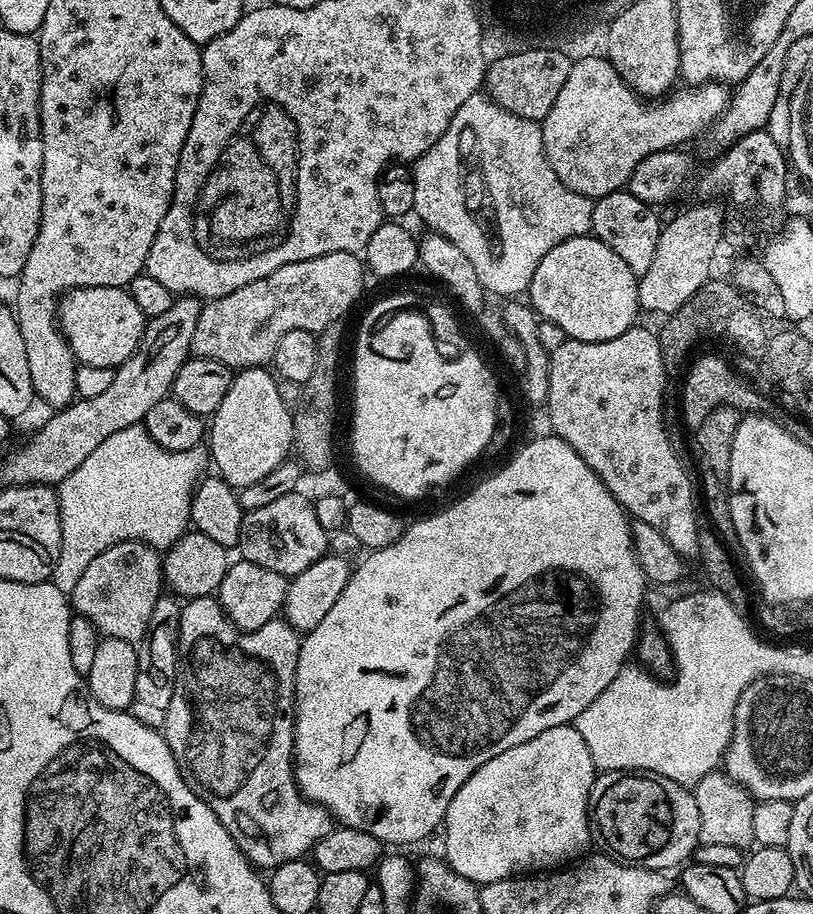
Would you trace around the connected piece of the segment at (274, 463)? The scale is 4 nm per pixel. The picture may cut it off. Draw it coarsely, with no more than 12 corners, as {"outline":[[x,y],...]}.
{"outline":[[267,367],[239,369],[206,436],[241,490],[294,448],[292,413]]}

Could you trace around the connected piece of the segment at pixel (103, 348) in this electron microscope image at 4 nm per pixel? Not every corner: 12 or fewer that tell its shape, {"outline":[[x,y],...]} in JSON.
{"outline":[[70,288],[58,323],[77,361],[114,370],[146,318],[131,291]]}

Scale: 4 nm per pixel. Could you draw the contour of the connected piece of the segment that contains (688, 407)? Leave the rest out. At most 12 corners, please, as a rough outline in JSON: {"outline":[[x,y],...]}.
{"outline":[[697,355],[680,408],[695,430],[716,407],[781,419],[723,355]]}

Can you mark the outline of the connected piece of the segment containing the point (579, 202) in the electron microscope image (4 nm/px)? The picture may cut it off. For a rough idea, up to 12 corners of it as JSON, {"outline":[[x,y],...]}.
{"outline":[[483,91],[415,161],[412,212],[485,293],[527,293],[593,201]]}

